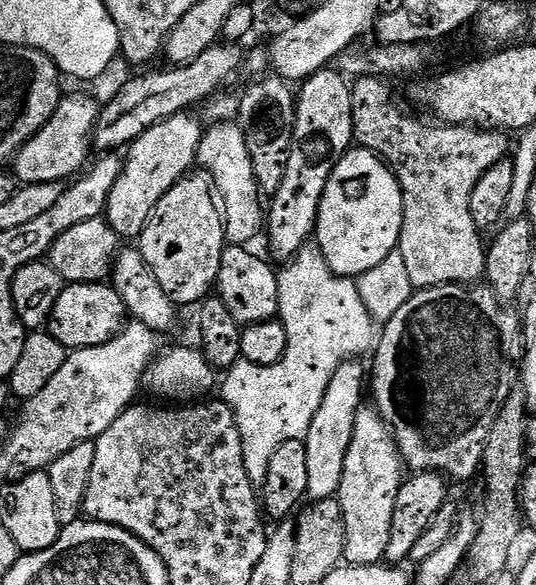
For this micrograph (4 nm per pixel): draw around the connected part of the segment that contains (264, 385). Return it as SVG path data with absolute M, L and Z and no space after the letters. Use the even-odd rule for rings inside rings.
M318 247L302 248L278 269L277 275L278 319L283 321L285 334L289 334L285 354L273 366L253 366L241 358L232 368L226 369L224 376L227 377L221 380L221 400L233 410L241 434L245 470L256 486L262 485L265 474L269 472L269 461L273 454L277 454L277 446L294 440L306 441L309 426L313 426L313 414L317 414L321 407L321 398L325 398L325 390L329 390L329 382L333 374L337 374L337 366L349 359L362 357L362 352L370 353L377 340L377 324L371 319L369 310L365 310L365 302L361 302L358 283L350 276L339 276L334 272Z

